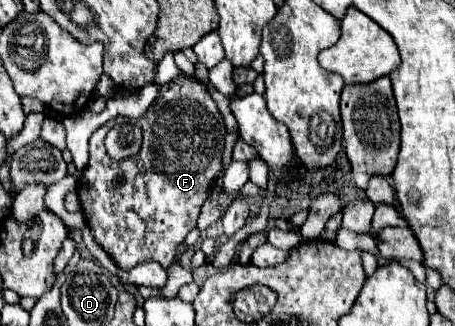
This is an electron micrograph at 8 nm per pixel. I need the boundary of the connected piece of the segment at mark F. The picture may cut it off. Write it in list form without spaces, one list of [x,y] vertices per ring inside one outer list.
[[[180,75],[160,87],[158,97],[152,101],[148,113],[136,121],[142,127],[144,145],[134,157],[122,161],[108,159],[104,137],[114,127],[114,123],[116,119],[108,121],[90,139],[90,161],[76,181],[82,213],[86,217],[94,241],[112,257],[112,261],[116,261],[120,269],[132,269],[144,263],[146,259],[158,261],[162,267],[170,267],[176,255],[176,247],[194,227],[192,217],[200,215],[200,207],[206,201],[212,181],[222,171],[222,139],[216,135],[218,127],[222,125],[222,115],[204,85],[200,85],[196,79]]]

